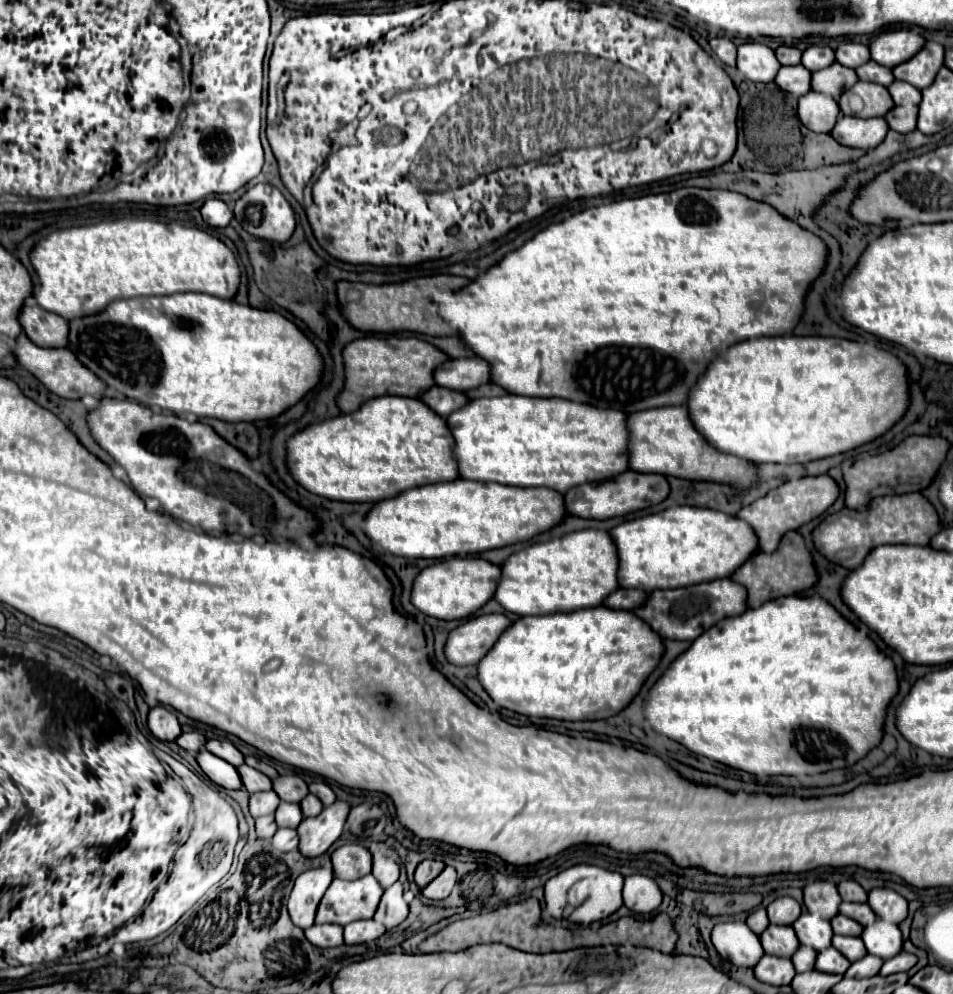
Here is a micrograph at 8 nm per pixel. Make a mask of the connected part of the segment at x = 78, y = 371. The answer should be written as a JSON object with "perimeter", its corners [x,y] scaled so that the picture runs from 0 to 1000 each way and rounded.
{"perimeter":[[[21,336],[17,340],[13,354],[15,354],[17,364],[23,370],[27,370],[55,396],[65,398],[65,400],[86,400],[90,396],[94,396],[99,400],[107,400],[109,384],[105,380],[101,380],[92,370],[88,370],[73,352],[69,352],[69,350],[44,350],[44,348],[38,348],[29,338]]]}

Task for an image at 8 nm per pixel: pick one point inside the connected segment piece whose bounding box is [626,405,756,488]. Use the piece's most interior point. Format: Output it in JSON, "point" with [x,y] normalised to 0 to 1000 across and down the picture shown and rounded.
{"point":[695,443]}

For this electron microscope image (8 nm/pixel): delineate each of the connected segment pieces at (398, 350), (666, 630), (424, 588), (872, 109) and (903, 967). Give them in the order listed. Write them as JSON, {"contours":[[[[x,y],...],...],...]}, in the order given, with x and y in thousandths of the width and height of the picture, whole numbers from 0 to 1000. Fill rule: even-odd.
{"contours":[[[[384,338],[369,342],[365,350],[359,354],[361,360],[361,390],[353,398],[353,408],[357,414],[371,414],[376,408],[388,400],[397,398],[428,398],[439,400],[443,394],[447,394],[451,388],[455,388],[453,372],[470,362],[468,356],[464,356],[453,346],[441,342],[441,340],[397,340],[397,338]]],[[[764,581],[747,584],[739,588],[707,592],[707,594],[686,594],[680,598],[678,606],[663,616],[676,624],[690,640],[703,644],[728,644],[739,634],[749,630],[758,622],[774,620],[783,614],[783,594],[776,588],[770,588]],[[758,602],[760,602],[760,620],[758,620]]],[[[468,561],[445,571],[434,588],[430,606],[445,618],[460,624],[483,624],[506,612],[520,594],[520,584],[525,581],[525,569],[514,567],[506,561]]],[[[900,80],[894,89],[890,89],[881,97],[879,105],[886,115],[905,117],[905,119],[928,117],[938,107],[928,87],[917,85],[917,82],[907,82],[907,80]]],[[[944,958],[940,960],[938,964],[932,964],[923,976],[925,982],[932,982],[932,980],[940,980],[940,978],[953,978],[957,972],[961,970],[961,962],[959,960],[953,960],[953,958]]]]}

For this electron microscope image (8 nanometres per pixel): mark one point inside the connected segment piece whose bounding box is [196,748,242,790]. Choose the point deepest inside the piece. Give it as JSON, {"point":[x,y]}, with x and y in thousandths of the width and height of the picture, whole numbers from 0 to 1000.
{"point":[229,775]}

